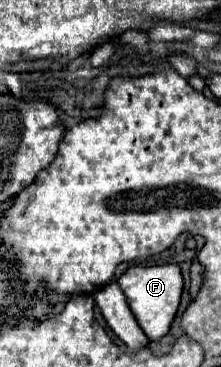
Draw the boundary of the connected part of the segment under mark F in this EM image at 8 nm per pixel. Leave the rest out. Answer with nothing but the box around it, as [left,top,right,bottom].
[118,265,184,341]

